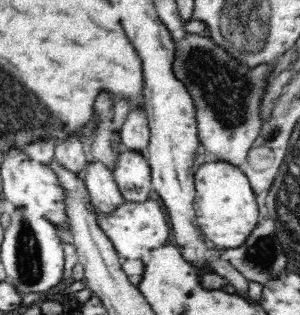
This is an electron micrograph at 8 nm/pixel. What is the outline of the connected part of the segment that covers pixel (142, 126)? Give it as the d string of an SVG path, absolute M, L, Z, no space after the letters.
M134 108L127 115L121 129L122 149L140 153L146 158L150 141L147 112Z

